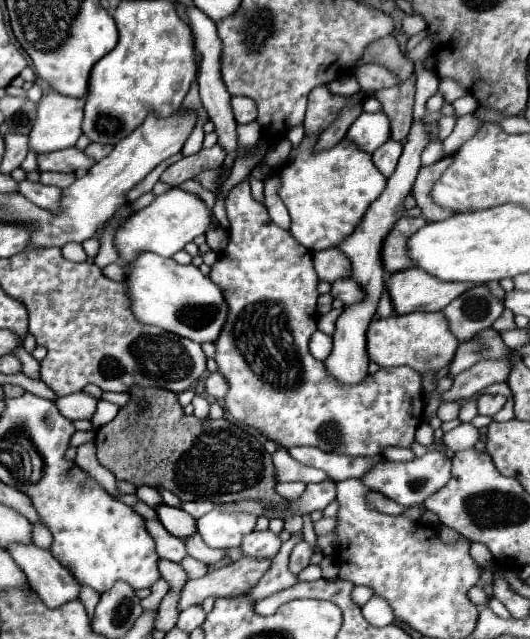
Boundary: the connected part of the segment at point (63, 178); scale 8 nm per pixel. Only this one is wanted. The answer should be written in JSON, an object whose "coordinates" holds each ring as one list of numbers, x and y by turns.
{"coordinates":[[41,173,43,185,55,185,55,187,69,187,75,181,73,173]]}

